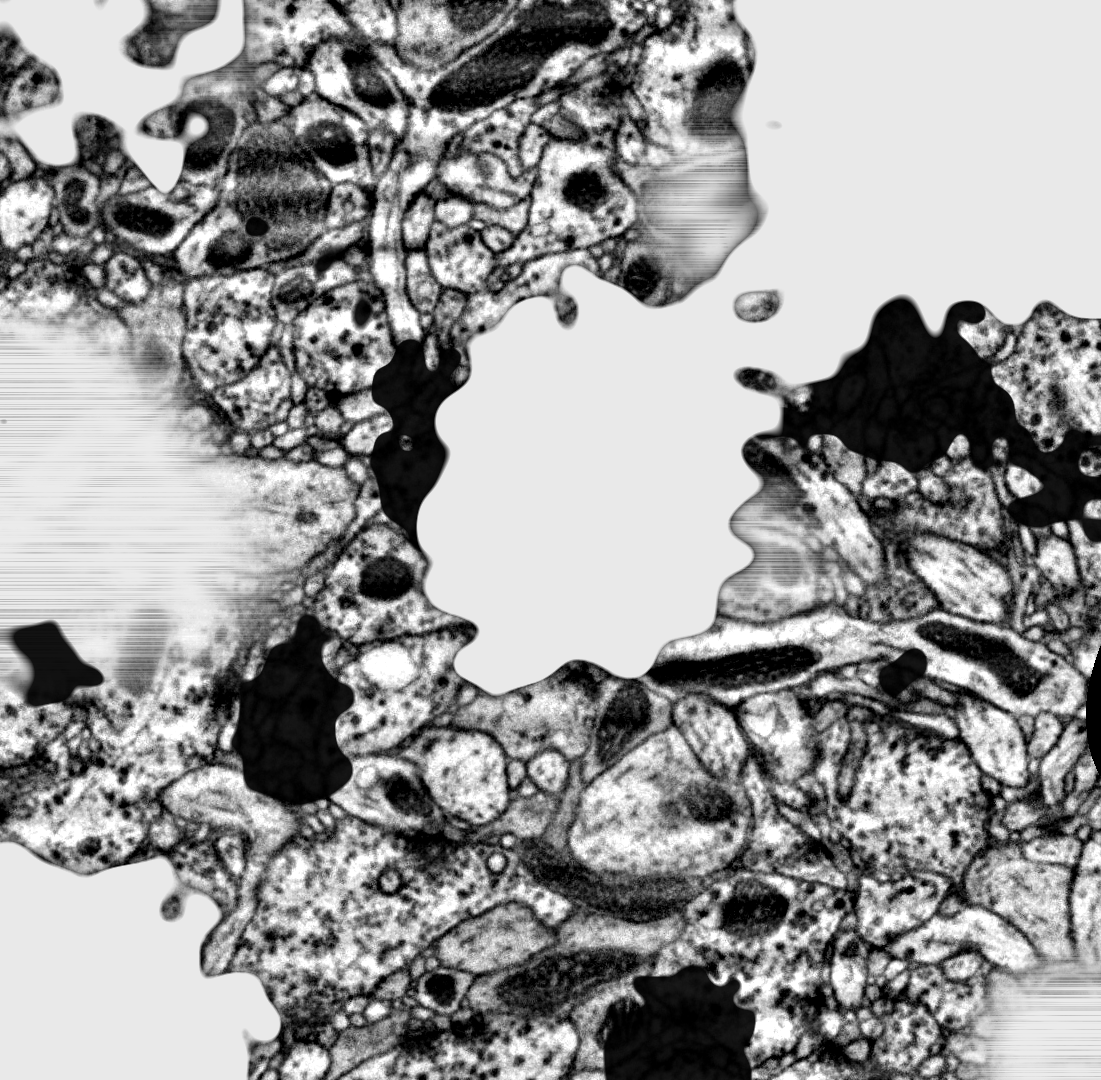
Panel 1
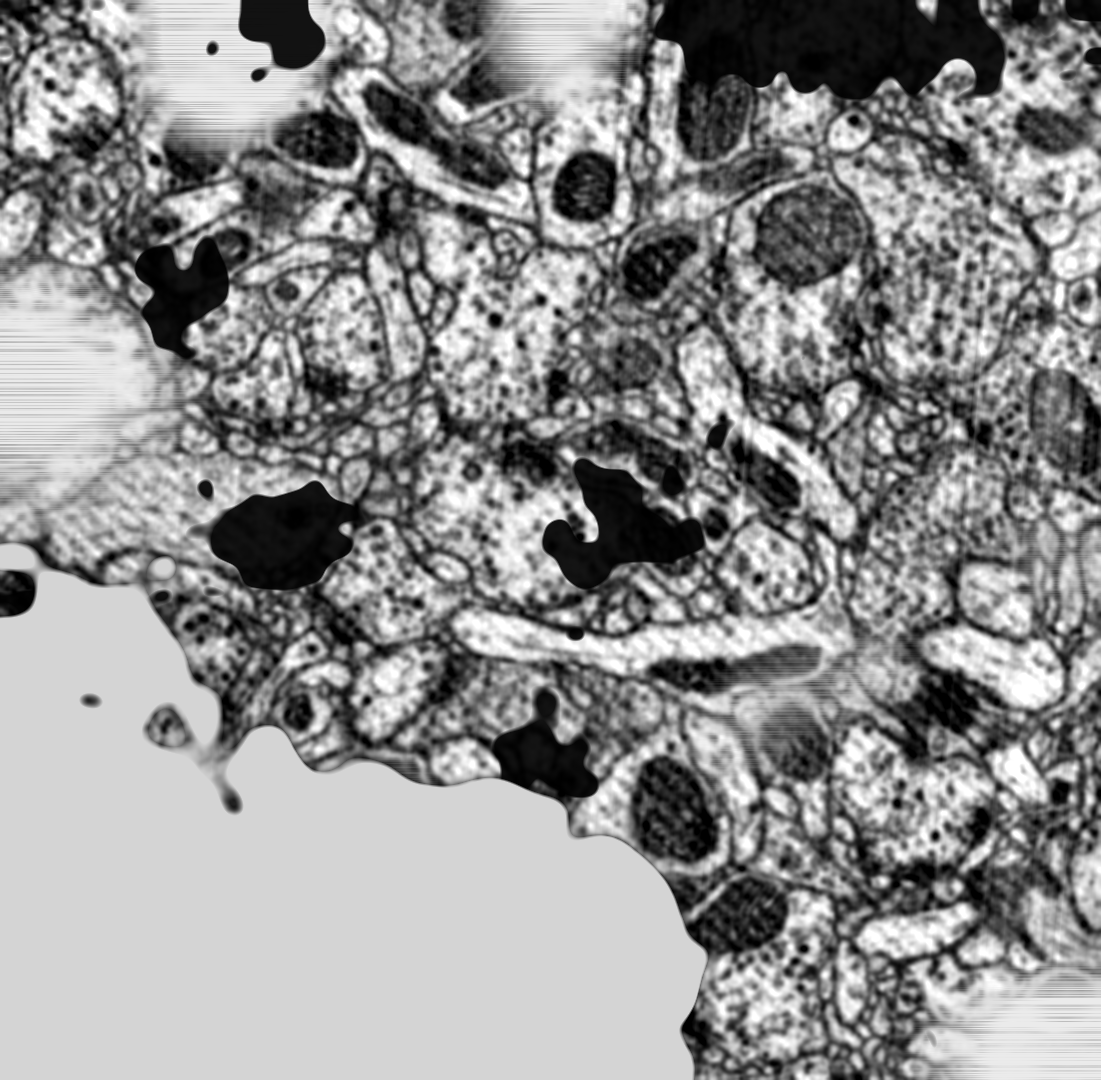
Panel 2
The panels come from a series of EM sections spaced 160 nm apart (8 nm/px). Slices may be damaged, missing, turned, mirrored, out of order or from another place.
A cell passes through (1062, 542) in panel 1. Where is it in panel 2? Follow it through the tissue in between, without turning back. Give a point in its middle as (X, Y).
(1070, 594)

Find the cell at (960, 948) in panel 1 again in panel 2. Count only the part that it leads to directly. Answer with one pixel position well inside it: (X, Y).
(904, 937)

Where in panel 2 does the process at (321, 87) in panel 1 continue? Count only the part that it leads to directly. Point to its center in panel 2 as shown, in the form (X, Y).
(395, 122)

